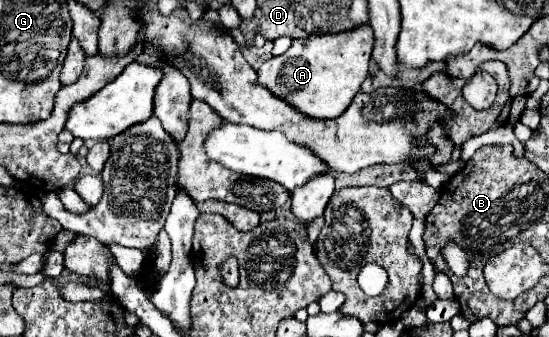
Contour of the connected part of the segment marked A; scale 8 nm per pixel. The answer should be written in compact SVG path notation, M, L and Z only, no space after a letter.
M360 24L360 28L352 28L352 32L320 34L320 36L310 36L306 40L298 38L298 40L292 40L292 46L282 56L270 58L260 66L258 80L264 88L284 98L306 116L322 118L322 120L338 118L348 108L352 98L360 92L362 82L368 78L368 64L370 64L372 48L374 48L374 32L370 24Z

